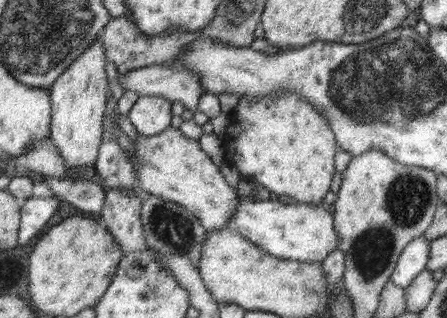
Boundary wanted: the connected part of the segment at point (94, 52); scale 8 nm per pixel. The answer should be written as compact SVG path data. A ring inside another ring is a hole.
M100 35L62 72L61 76L55 79L55 82L49 88L52 106L49 137L58 148L59 154L64 158L70 176L79 176L81 171L91 165L94 166L97 156L99 156L99 145L103 134L102 124L105 112L107 112L105 104L107 104L108 91L105 73L105 65L108 60L105 56L105 49Z

